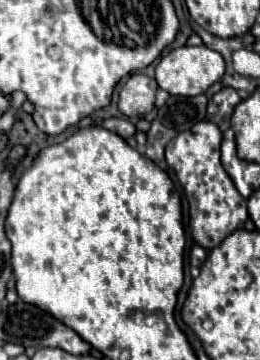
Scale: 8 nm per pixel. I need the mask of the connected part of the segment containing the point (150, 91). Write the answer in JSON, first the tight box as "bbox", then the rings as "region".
{"bbox":[119,73,157,117],"region":[[[133,73],[119,93],[119,109],[127,117],[147,115],[155,107],[155,93],[157,93],[155,79],[141,73]]]}

